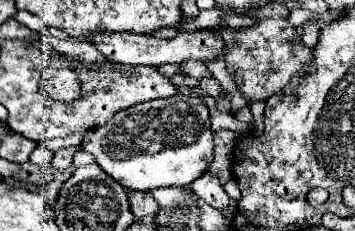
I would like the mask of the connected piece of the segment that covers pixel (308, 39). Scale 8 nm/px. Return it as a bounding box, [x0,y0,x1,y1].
[301,21,319,47]

